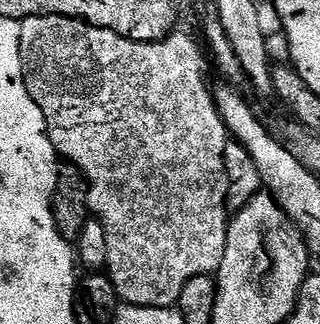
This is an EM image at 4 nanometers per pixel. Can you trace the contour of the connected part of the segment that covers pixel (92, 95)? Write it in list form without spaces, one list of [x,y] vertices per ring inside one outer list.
[[[27,16],[20,21],[20,58],[19,64],[24,67],[24,91],[37,104],[44,118],[48,121],[48,137],[57,153],[65,161],[71,162],[80,169],[88,185],[88,206],[95,219],[100,220],[107,236],[106,272],[116,287],[116,295],[125,305],[133,308],[171,308],[179,305],[180,295],[190,282],[190,278],[198,278],[219,273],[220,263],[226,254],[226,238],[228,237],[229,213],[225,207],[225,188],[228,182],[224,172],[224,151],[230,136],[222,130],[218,123],[216,101],[213,93],[191,84],[188,80],[196,80],[200,76],[200,68],[196,59],[200,52],[196,44],[188,36],[173,34],[155,44],[134,42],[130,38],[122,38],[105,28],[93,28],[82,20],[72,20],[68,16]]]

